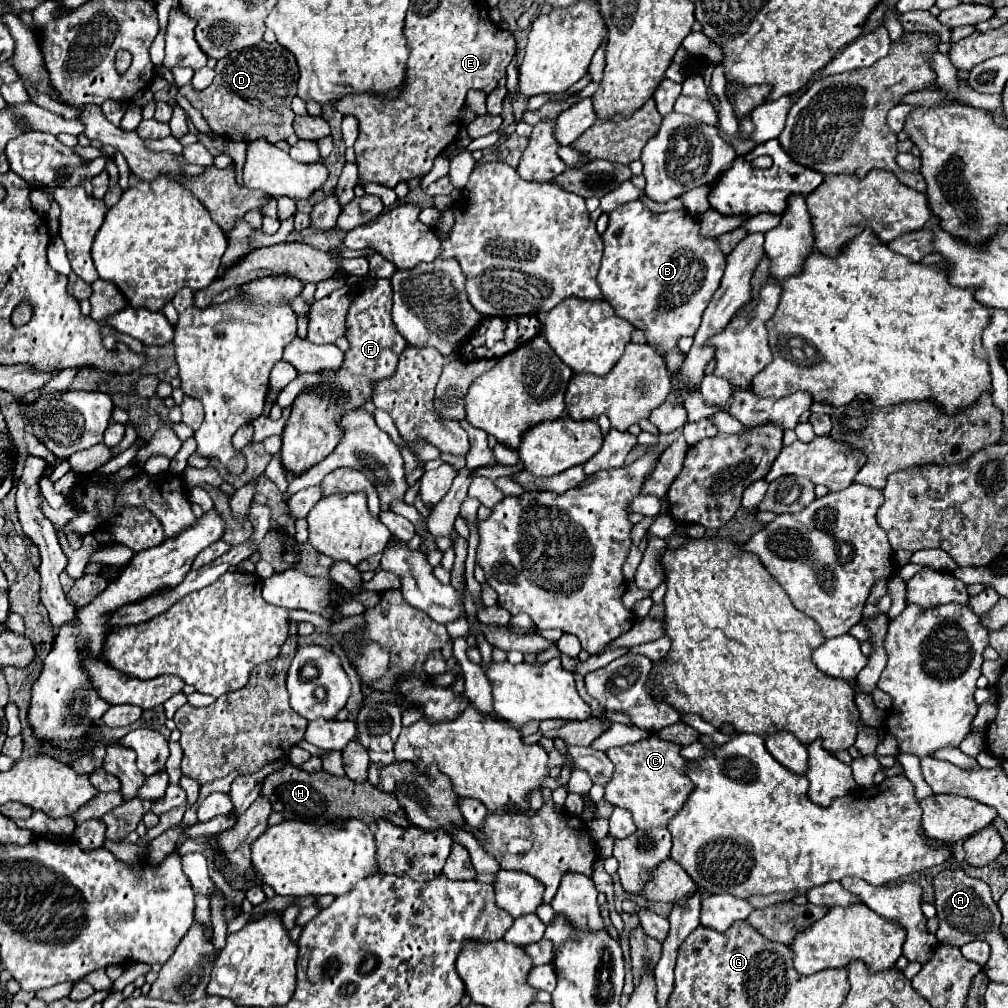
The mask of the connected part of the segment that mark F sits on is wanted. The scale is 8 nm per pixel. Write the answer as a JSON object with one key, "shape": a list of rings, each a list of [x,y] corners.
{"shape":[[[374,279],[372,287],[364,287],[354,291],[354,301],[350,303],[346,315],[346,339],[350,349],[344,353],[342,369],[322,371],[326,377],[318,387],[306,387],[292,403],[290,417],[286,421],[282,433],[282,463],[284,467],[300,475],[306,469],[320,463],[332,449],[338,445],[338,437],[342,437],[342,429],[338,429],[338,417],[342,413],[350,413],[372,401],[374,383],[384,381],[396,373],[398,357],[408,347],[404,337],[394,329],[392,321],[392,285],[390,279]]]}

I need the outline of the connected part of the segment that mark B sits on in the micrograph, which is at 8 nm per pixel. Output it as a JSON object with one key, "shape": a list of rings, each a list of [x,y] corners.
{"shape":[[[630,201],[610,213],[608,229],[602,233],[604,257],[598,273],[602,295],[620,317],[624,317],[636,329],[642,329],[646,343],[658,351],[672,351],[678,347],[680,337],[696,333],[702,313],[724,275],[724,253],[718,249],[714,239],[700,237],[698,231],[698,219],[688,215],[686,209],[652,213],[640,201]]]}

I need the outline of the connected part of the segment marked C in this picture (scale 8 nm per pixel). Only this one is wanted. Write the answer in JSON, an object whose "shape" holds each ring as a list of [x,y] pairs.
{"shape":[[[658,731],[636,743],[608,749],[606,755],[614,763],[614,773],[612,781],[604,785],[604,799],[616,807],[632,811],[634,823],[642,831],[668,827],[670,817],[678,815],[678,809],[682,809],[682,803],[686,803],[686,797],[690,797],[694,789],[688,777],[690,761],[680,755],[680,749],[682,745],[662,739]]]}

